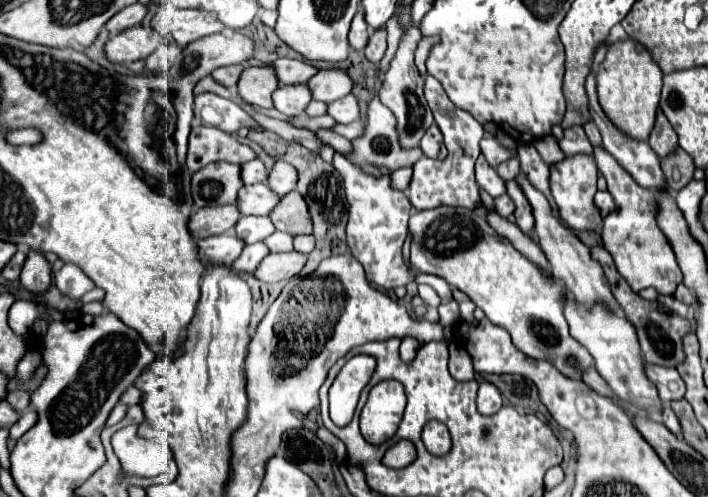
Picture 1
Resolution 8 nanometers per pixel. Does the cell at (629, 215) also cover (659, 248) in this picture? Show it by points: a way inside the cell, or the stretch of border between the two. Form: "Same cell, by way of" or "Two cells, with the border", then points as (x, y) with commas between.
Same cell, by way of (642, 230)

